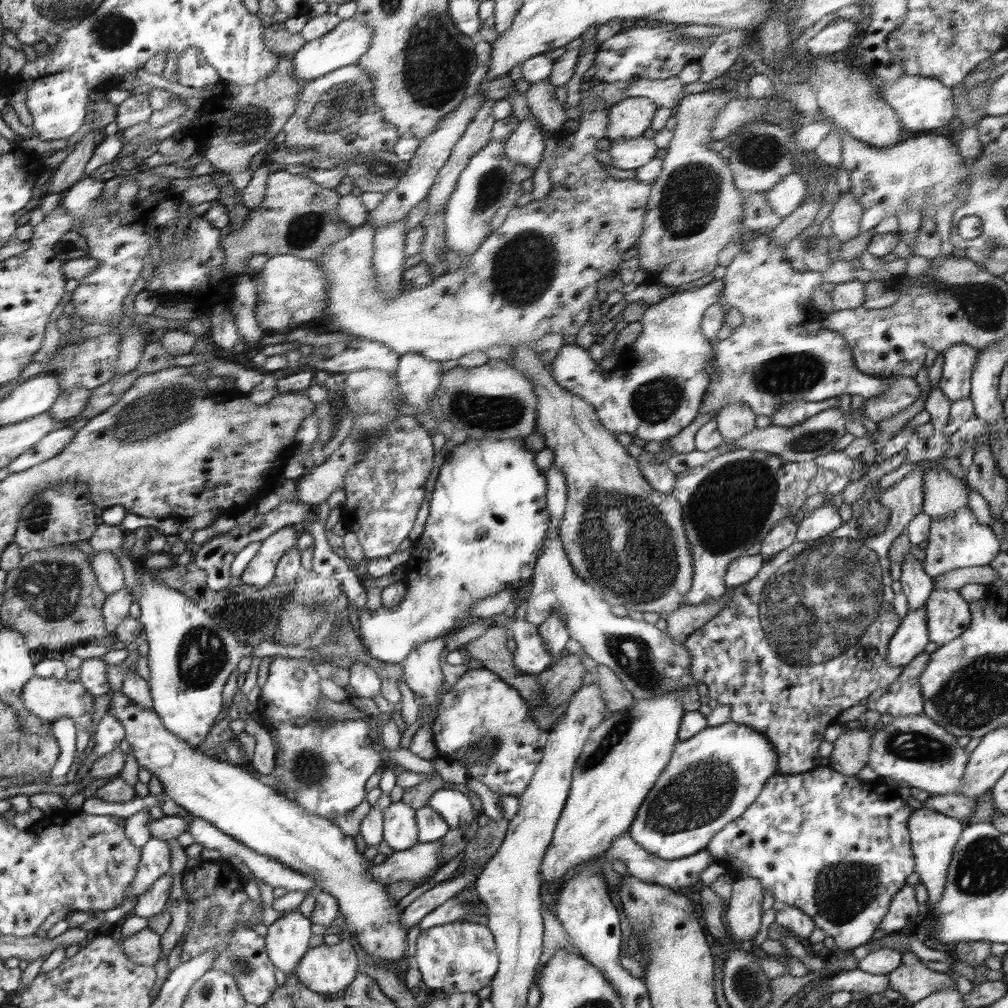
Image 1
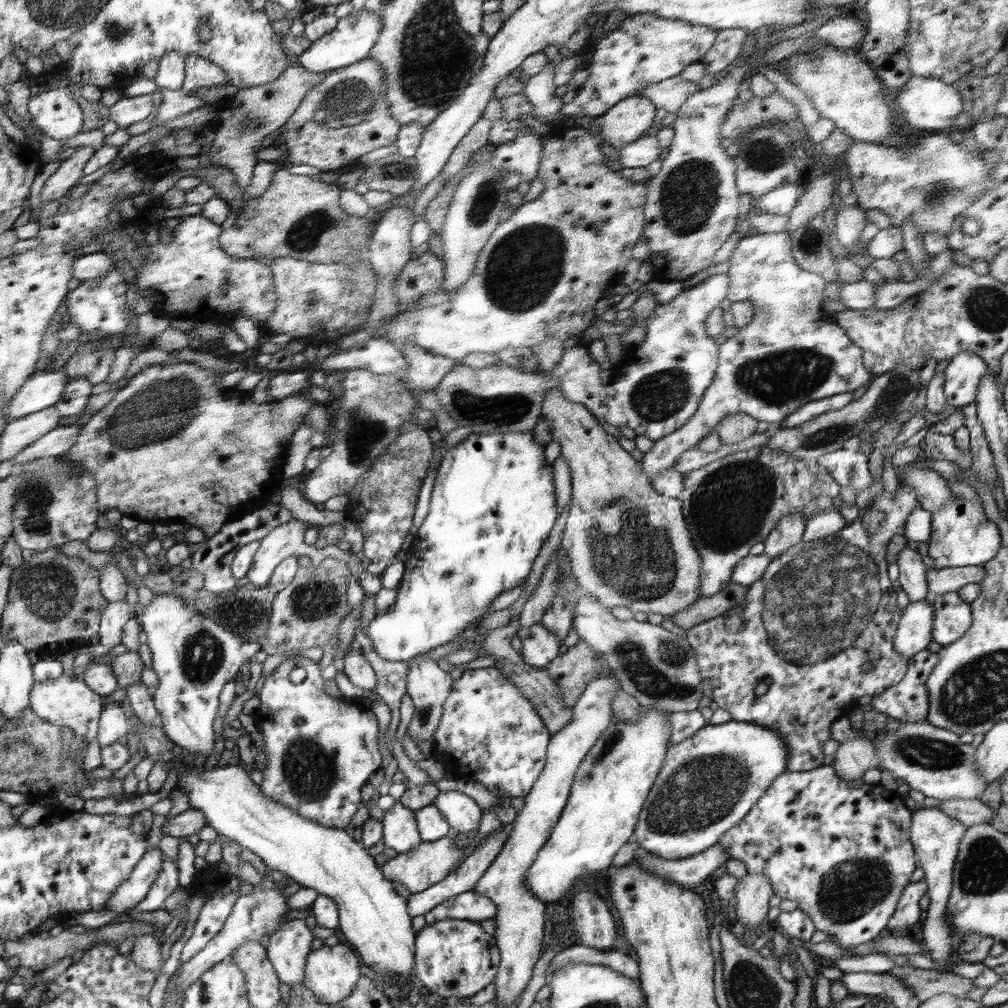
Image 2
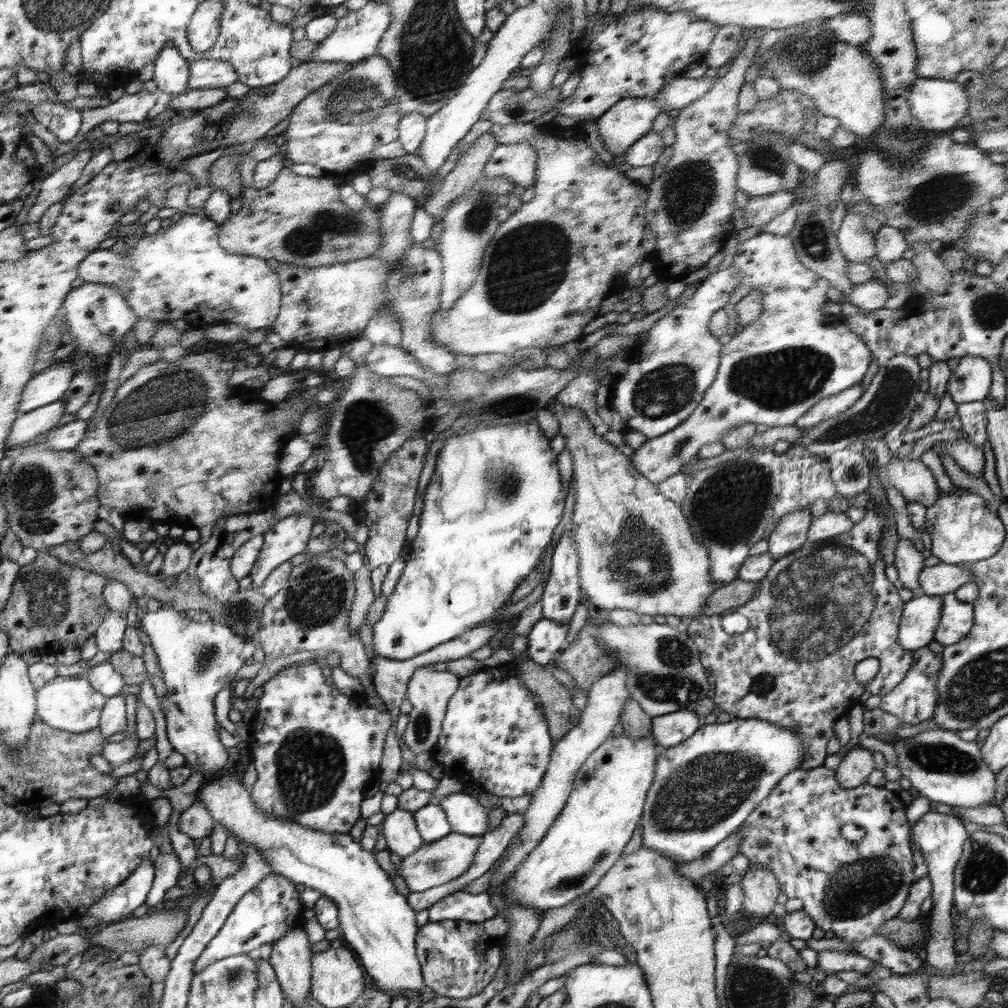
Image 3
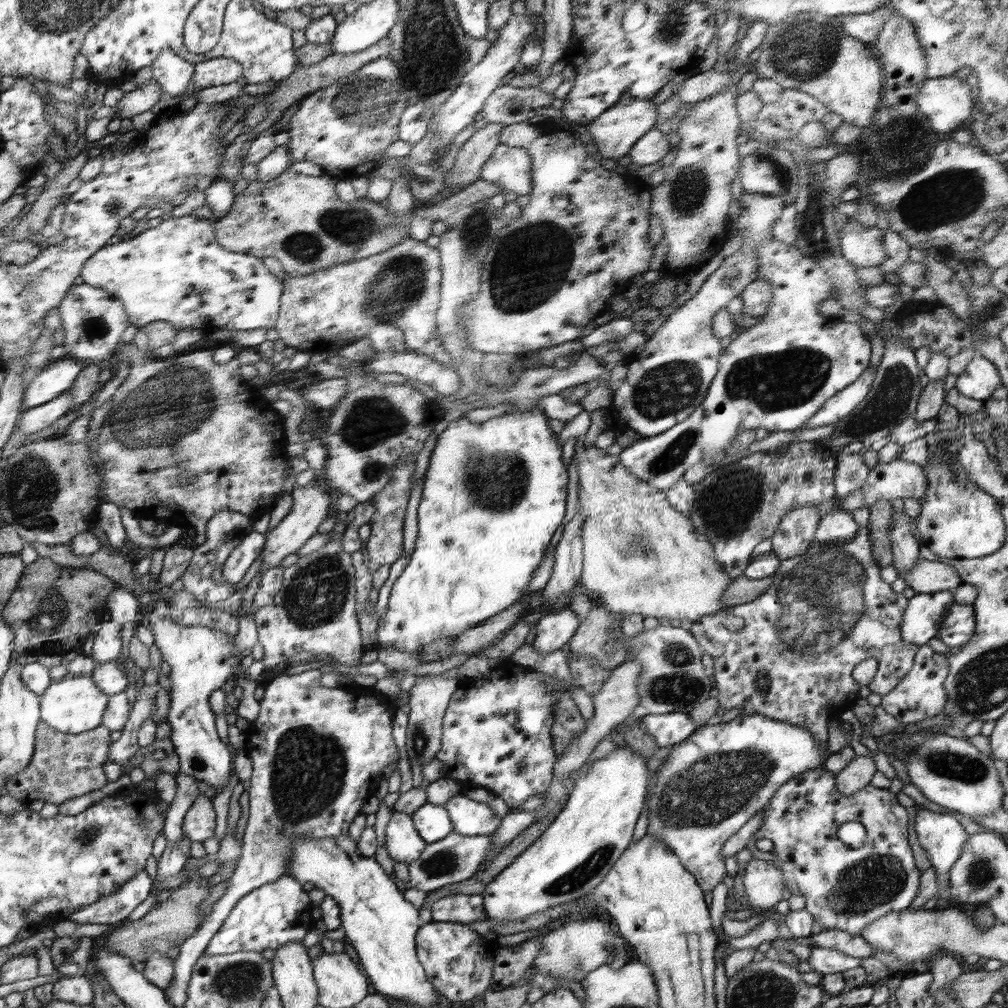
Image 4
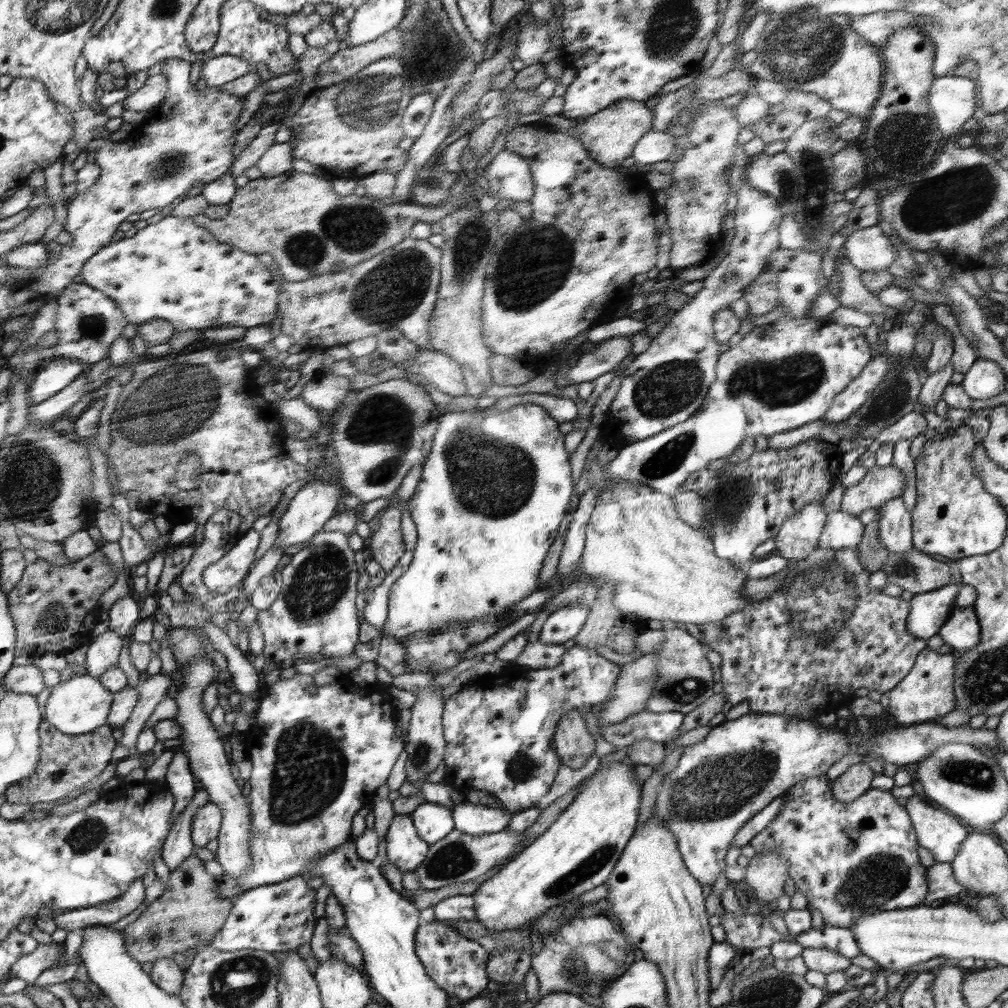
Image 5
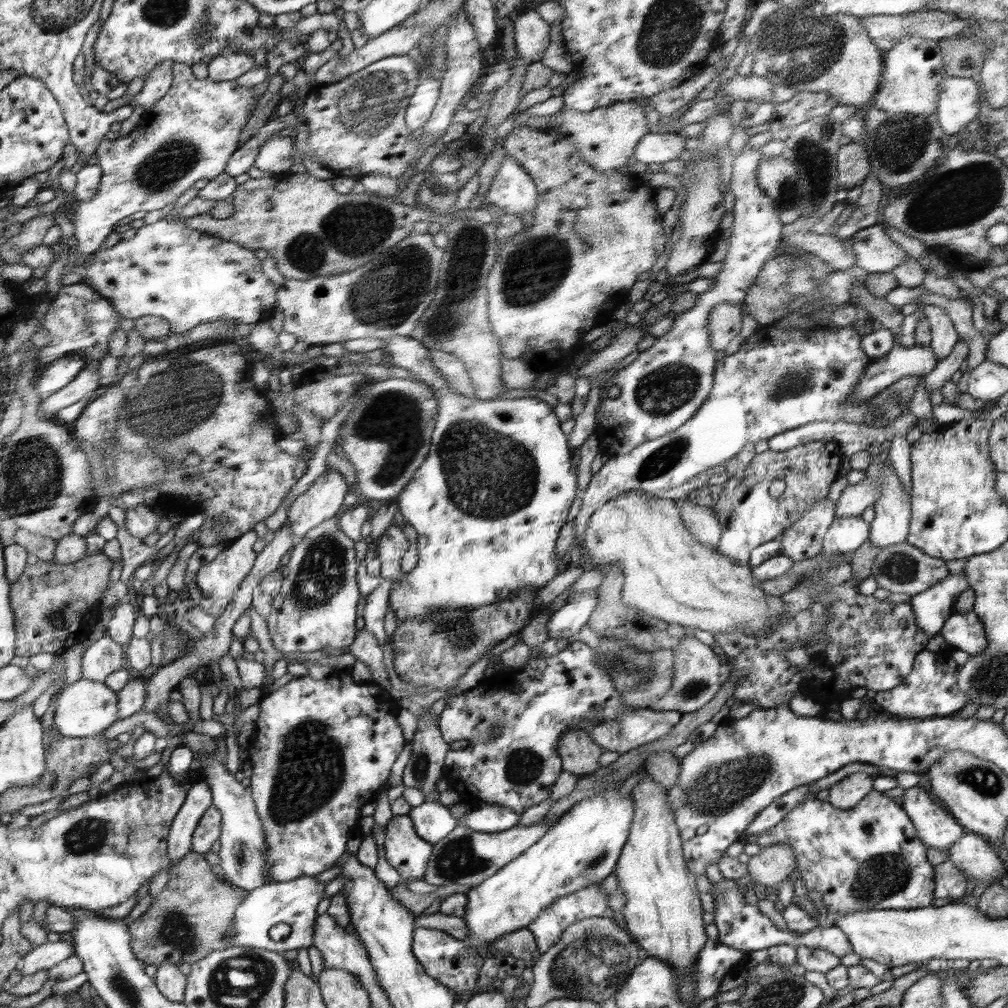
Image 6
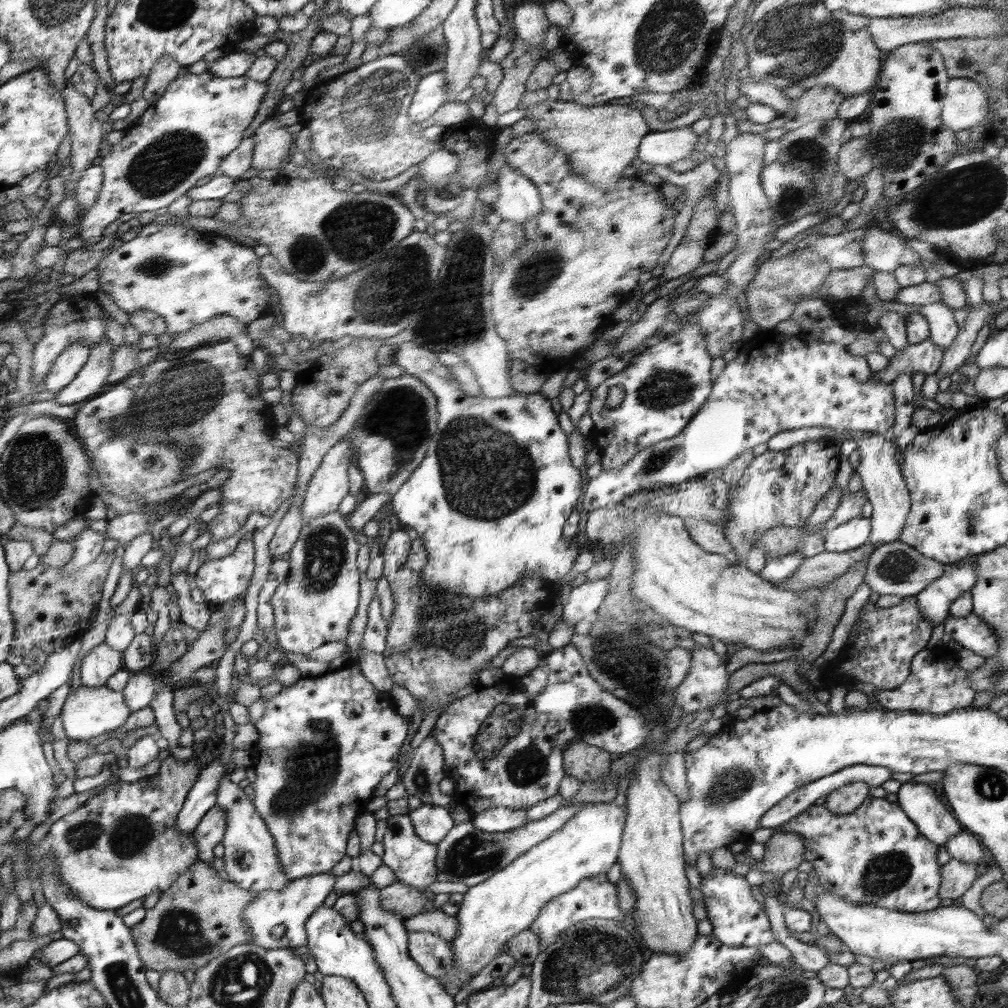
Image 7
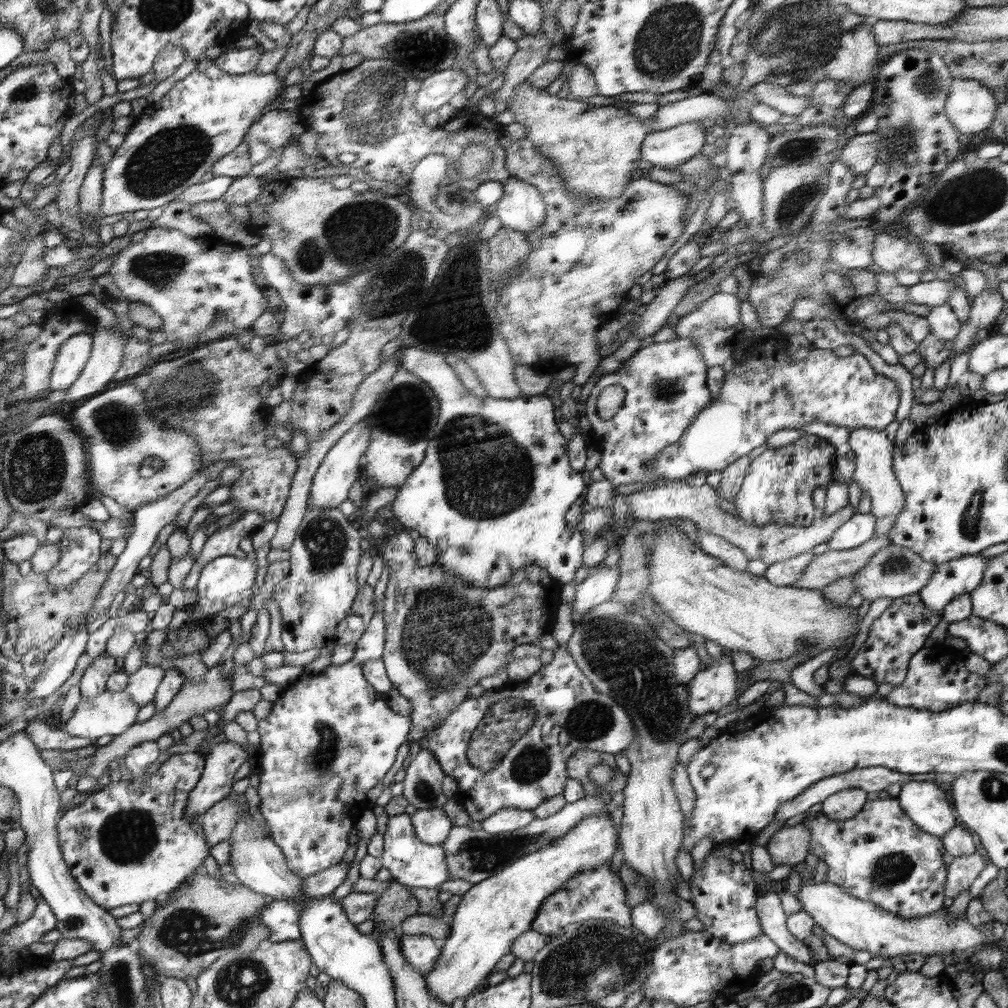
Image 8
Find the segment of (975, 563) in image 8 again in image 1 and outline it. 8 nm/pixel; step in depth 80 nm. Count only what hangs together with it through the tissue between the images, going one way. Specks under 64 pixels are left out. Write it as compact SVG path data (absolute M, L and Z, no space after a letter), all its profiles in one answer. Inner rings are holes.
M925 608L908 610L900 621L898 630L892 635L888 645L887 661L890 666L904 668L924 652L930 644Z

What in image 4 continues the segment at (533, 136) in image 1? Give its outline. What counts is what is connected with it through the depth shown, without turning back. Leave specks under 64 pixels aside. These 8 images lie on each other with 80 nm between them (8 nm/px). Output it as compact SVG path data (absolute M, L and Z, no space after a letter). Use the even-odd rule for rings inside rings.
M499 143L492 156L481 166L482 179L497 184L516 196L530 194L534 188L531 177L531 155L523 148Z

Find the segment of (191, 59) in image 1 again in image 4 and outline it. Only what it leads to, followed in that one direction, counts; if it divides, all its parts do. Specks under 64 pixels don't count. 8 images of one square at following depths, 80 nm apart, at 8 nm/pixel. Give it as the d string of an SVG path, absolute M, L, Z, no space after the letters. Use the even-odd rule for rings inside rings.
M213 58L190 66L189 80L196 88L228 85L242 80L244 66L233 58Z

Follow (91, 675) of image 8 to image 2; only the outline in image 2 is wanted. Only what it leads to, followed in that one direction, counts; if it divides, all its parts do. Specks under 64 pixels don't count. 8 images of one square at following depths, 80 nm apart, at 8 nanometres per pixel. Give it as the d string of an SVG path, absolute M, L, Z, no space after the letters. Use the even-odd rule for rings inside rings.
M125 600L109 602L103 613L102 628L100 629L100 644L113 648L121 644L123 640L123 629L131 620L133 612Z

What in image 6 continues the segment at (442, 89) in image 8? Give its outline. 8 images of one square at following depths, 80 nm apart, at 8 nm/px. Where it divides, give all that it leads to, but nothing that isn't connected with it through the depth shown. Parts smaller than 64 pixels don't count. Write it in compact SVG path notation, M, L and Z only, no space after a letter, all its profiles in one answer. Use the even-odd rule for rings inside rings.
M426 78L425 82L420 84L415 96L411 98L411 104L408 105L409 129L416 130L429 119L435 104L438 102L440 86L441 82L434 80L434 78Z

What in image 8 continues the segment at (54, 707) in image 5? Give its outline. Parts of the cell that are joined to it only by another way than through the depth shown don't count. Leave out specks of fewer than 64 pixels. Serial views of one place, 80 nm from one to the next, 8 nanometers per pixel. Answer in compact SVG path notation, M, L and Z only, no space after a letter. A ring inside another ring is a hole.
M108 689L92 698L82 697L75 708L74 715L63 724L63 728L70 736L87 739L88 742L92 738L98 739L100 736L120 736L135 725L139 719L138 713L140 713L141 707L132 699L131 694L126 690L110 692Z

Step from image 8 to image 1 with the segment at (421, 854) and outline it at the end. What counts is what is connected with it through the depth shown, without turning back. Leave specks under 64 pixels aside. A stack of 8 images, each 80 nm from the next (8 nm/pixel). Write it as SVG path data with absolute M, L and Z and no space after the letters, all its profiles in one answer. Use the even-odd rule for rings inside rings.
M393 802L383 810L383 840L394 851L419 842L415 810L405 802Z

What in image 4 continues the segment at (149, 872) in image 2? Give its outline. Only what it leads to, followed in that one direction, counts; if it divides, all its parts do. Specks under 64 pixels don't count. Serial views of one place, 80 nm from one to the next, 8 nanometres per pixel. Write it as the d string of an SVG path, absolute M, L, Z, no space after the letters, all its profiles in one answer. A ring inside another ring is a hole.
M145 870L132 877L115 894L102 898L78 912L72 912L67 920L76 924L118 925L132 914L135 908L151 896L152 879Z

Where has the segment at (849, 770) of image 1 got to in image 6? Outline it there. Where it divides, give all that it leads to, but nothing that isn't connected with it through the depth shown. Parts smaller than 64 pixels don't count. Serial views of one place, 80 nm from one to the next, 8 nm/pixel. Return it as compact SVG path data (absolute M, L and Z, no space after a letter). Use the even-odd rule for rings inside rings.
M855 772L828 790L829 803L846 810L856 806L873 789L873 779L865 772Z

